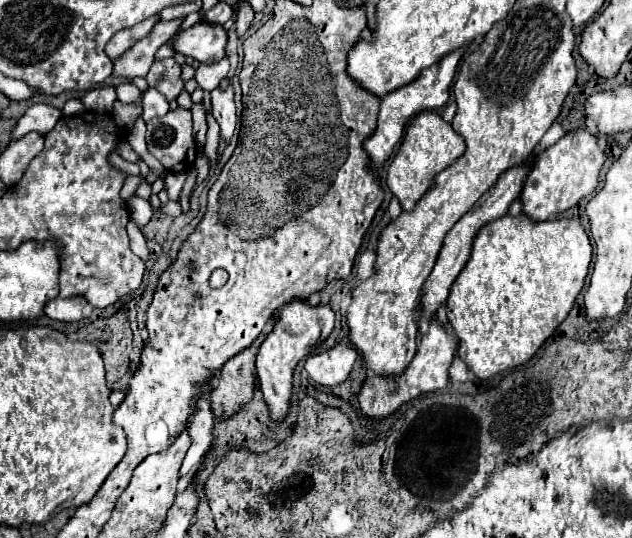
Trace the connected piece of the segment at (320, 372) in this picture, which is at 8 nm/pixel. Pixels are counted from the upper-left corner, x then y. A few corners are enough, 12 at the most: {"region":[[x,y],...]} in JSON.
{"region":[[335,345],[305,361],[323,387],[343,383],[357,361],[353,347]]}

